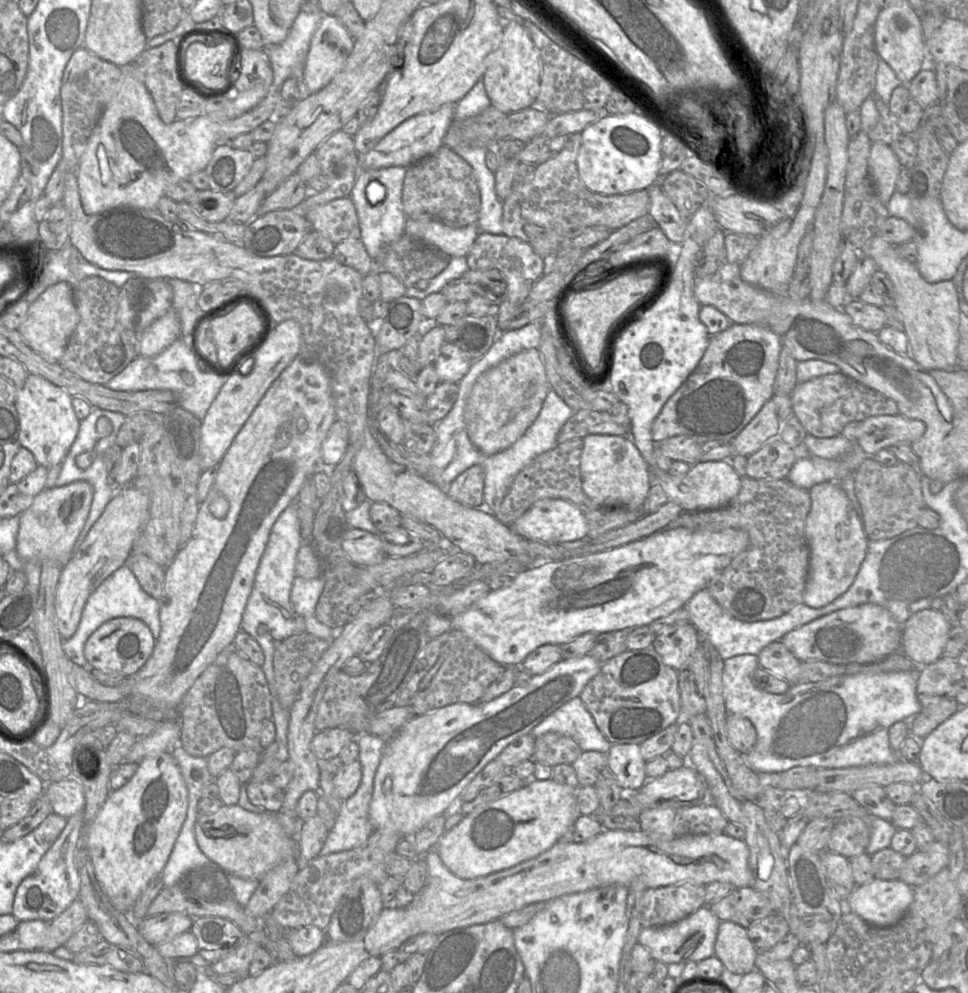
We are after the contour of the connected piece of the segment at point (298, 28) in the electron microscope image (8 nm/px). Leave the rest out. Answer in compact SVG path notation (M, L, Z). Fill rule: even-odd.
M300 11L293 21L287 37L279 44L264 47L273 70L272 88L280 88L285 80L295 77L298 80L300 99L310 94L303 81L304 63L311 37L323 13Z

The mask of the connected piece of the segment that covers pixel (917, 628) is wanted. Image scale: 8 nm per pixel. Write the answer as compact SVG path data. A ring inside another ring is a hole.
M924 609L903 624L901 651L918 666L932 664L943 656L952 627L941 611Z

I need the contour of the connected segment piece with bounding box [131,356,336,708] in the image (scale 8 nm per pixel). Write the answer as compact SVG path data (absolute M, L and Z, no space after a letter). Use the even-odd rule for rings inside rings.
M297 356L272 383L252 414L233 439L231 445L217 466L217 473L211 488L203 501L200 502L196 521L189 539L180 547L174 559L165 568L163 595L161 599L158 600L160 603L160 635L156 640L152 654L146 663L135 675L131 676L134 680L132 696L153 699L158 702L163 702L167 706L171 706L173 708L177 706L179 707L182 697L191 688L196 679L215 660L217 655L227 645L234 642L237 632L241 629L242 614L251 593L255 574L268 542L272 526L280 514L291 503L296 501L303 482L307 478L312 477L313 473L320 467L320 464L322 463L322 443L325 440L330 427L335 421L336 415L334 399L330 379L326 370L317 362L307 362Z

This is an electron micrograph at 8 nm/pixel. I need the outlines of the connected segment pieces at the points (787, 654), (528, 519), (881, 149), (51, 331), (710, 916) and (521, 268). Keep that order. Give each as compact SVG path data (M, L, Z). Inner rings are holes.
M781 642L768 644L757 655L760 668L789 682L800 682L801 661Z
M563 499L538 500L508 526L526 540L550 544L587 539L588 534L584 514Z
M873 143L868 158L868 170L874 188L883 203L887 203L895 192L895 184L901 164L890 145Z
M58 282L49 286L34 302L29 304L26 319L18 328L18 332L46 361L59 363L78 322L79 314L74 303L73 289L67 282Z
M703 906L687 918L664 927L644 928L638 943L645 946L657 962L664 964L699 962L715 955L715 944L721 921L710 908Z
M479 232L465 258L470 270L496 269L503 274L507 291L505 299L496 307L496 319L499 333L506 331L513 314L528 299L531 288L543 275L544 260L533 251L529 243L485 232Z

